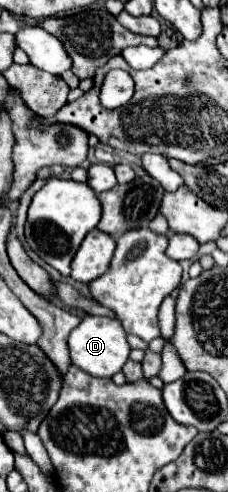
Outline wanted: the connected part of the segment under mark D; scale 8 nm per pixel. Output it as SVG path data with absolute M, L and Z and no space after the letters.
M86 315L82 319L82 323L76 329L72 329L72 333L68 337L68 347L70 347L70 355L72 355L72 365L84 369L86 373L90 373L94 377L116 375L124 367L124 363L128 361L128 355L130 355L126 331L124 331L122 323L112 317Z

